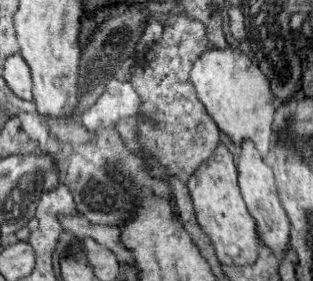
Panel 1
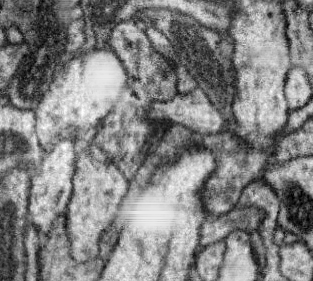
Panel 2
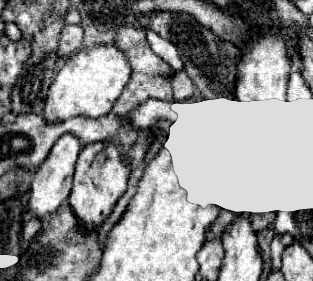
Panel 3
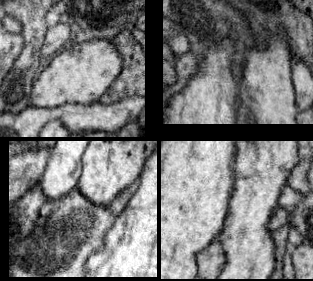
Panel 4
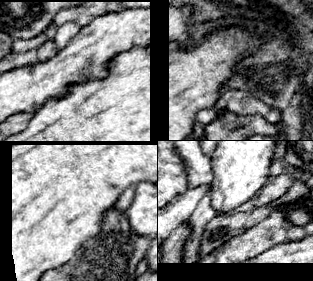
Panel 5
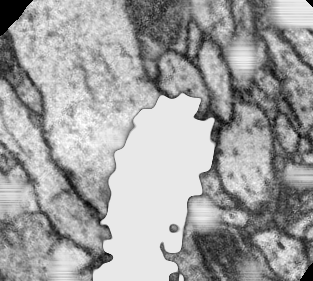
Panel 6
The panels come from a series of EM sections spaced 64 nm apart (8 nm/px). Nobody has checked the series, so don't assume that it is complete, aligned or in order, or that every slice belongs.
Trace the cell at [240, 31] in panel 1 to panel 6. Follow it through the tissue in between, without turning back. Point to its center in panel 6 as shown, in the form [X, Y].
[287, 137]

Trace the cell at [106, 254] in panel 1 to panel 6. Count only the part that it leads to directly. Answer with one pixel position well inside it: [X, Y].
[30, 97]

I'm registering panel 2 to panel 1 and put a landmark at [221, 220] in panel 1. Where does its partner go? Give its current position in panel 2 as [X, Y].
[94, 224]

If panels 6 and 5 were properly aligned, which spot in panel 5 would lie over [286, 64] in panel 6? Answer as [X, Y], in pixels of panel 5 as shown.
[225, 250]

